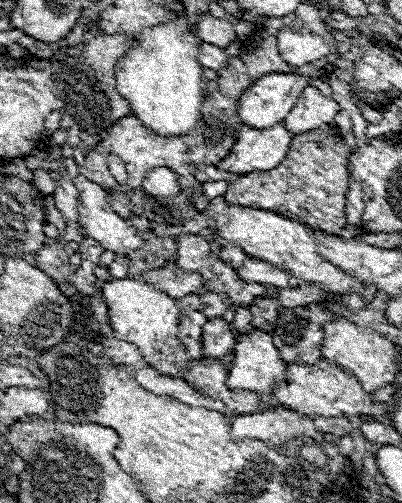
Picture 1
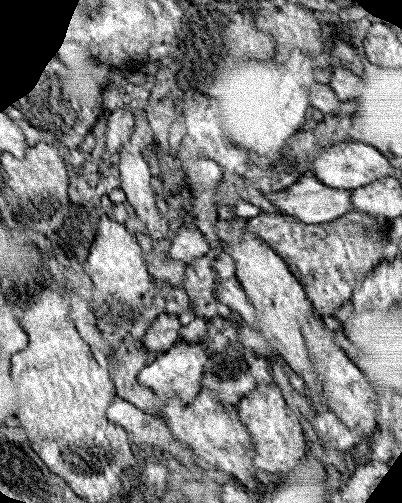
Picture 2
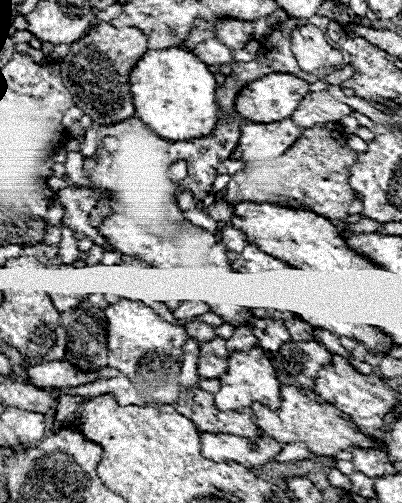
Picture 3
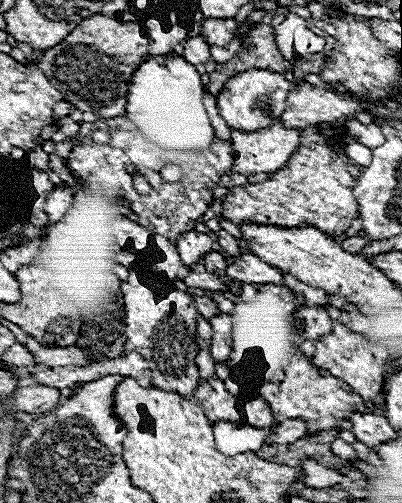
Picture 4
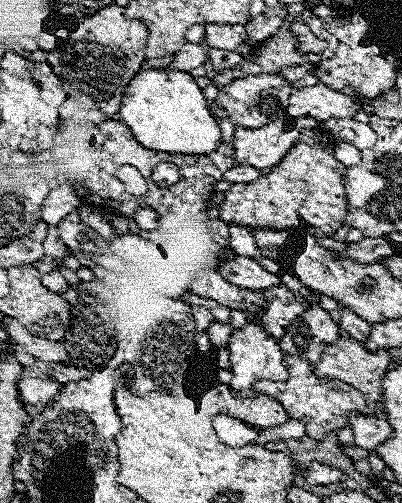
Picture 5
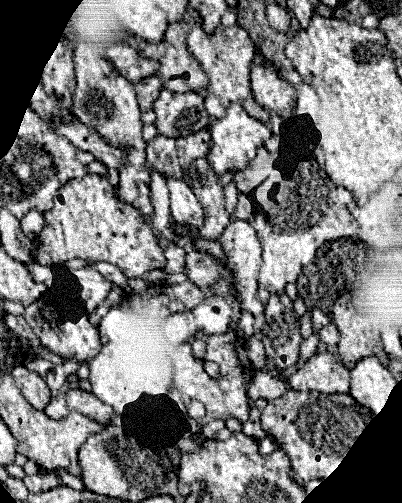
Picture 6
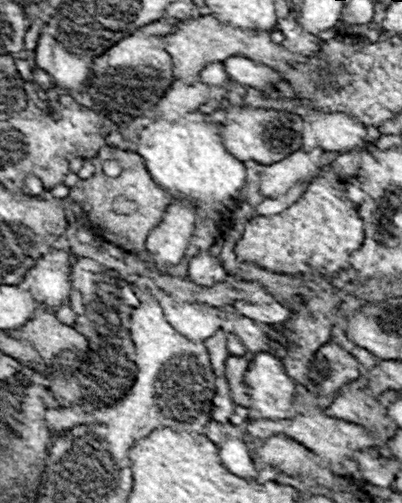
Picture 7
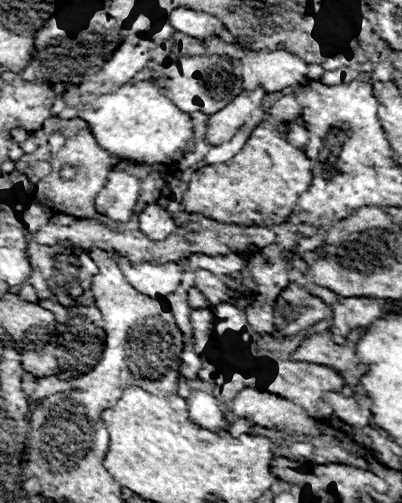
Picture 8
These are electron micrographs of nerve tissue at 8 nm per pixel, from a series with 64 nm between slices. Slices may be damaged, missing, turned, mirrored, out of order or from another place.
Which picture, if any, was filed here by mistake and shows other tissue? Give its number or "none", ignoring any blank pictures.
none

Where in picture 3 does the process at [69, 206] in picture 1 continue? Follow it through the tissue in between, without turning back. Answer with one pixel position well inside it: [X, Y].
[80, 202]

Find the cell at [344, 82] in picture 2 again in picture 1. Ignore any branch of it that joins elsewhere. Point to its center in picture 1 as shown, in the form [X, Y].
[219, 32]

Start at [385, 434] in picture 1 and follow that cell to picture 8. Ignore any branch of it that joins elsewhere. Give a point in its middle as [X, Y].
[357, 414]

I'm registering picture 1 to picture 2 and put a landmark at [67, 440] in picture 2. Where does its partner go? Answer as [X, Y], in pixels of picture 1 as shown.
[210, 488]

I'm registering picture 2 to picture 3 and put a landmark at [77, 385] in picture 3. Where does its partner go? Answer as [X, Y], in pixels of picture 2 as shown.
[46, 267]

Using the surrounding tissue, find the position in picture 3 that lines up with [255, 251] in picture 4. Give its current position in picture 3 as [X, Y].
[255, 240]

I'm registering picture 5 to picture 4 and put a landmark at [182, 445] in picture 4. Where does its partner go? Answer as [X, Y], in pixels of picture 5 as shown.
[180, 440]

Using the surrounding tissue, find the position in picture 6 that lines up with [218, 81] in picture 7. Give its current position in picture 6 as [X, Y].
[60, 398]

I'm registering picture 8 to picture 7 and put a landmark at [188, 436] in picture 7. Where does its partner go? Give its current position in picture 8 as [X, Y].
[158, 394]

